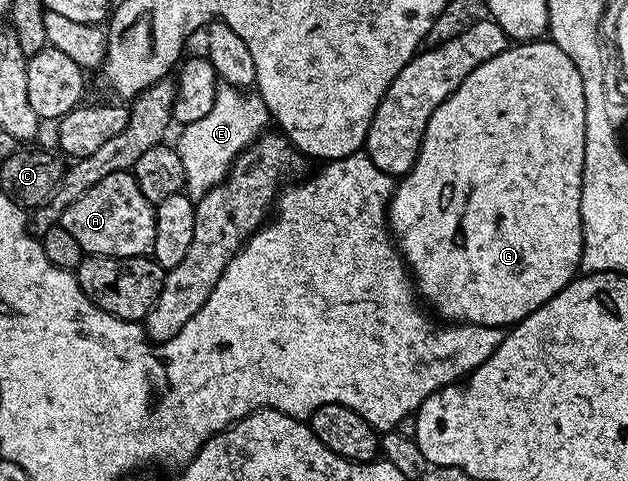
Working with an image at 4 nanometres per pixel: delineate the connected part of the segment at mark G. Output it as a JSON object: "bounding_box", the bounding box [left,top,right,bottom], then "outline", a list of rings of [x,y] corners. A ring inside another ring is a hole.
{"bounding_box":[388,40,586,328],"outline":[[[551,40],[522,42],[509,45],[508,49],[504,50],[498,56],[486,60],[486,64],[478,64],[478,68],[474,68],[474,72],[470,72],[470,76],[466,76],[466,80],[462,80],[462,84],[458,89],[456,89],[445,102],[438,104],[438,108],[434,108],[434,116],[430,116],[430,124],[426,124],[426,132],[424,133],[424,139],[420,145],[420,151],[416,157],[416,162],[410,168],[410,172],[403,175],[403,177],[395,183],[392,191],[392,198],[388,202],[388,228],[392,232],[396,249],[400,251],[404,264],[408,267],[411,273],[419,297],[423,299],[429,307],[432,305],[433,308],[431,307],[431,309],[435,311],[443,321],[449,324],[511,328],[526,316],[530,316],[530,312],[542,308],[542,304],[546,304],[546,300],[550,300],[555,294],[562,292],[562,288],[569,286],[572,283],[573,278],[577,277],[578,271],[580,270],[582,248],[584,247],[584,229],[582,228],[582,172],[584,171],[585,156],[586,92],[582,92],[582,76],[578,76],[578,68],[574,64],[574,60],[570,60],[570,56],[566,56],[566,52],[562,52],[562,48],[558,48]]]}

